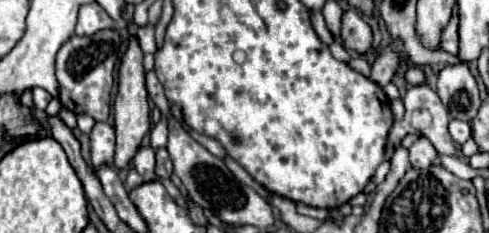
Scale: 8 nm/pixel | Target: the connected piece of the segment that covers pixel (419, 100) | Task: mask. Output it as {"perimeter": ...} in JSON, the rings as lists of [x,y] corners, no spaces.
{"perimeter":[[[428,85],[412,87],[412,89],[408,89],[408,93],[404,95],[402,103],[404,103],[404,107],[406,107],[406,113],[404,113],[402,121],[396,121],[396,123],[392,125],[392,129],[390,129],[390,135],[388,135],[388,145],[390,145],[390,147],[396,147],[396,145],[404,139],[404,135],[408,135],[408,133],[418,133],[418,135],[426,137],[440,155],[460,155],[456,143],[452,141],[452,137],[450,137],[450,133],[448,133],[450,115],[448,115],[448,111],[446,111],[446,107],[442,105],[440,97],[436,95],[436,91],[432,91]]]}

